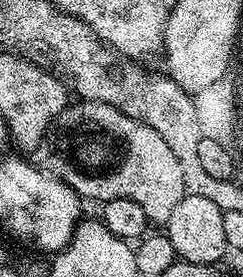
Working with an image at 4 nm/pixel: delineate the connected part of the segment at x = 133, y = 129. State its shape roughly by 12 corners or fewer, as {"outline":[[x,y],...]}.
{"outline":[[115,111],[131,155],[109,190],[150,225],[185,197],[183,166],[163,134]]}

